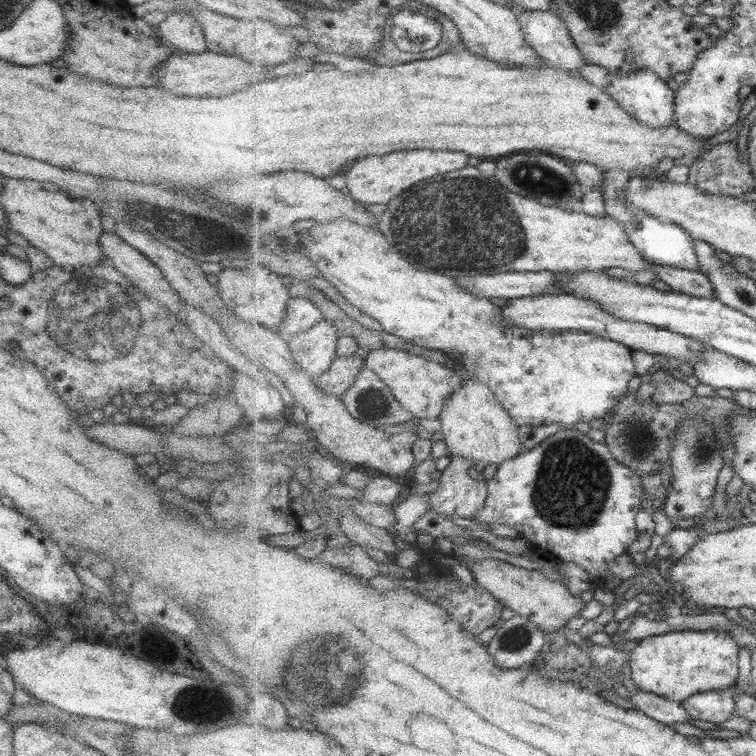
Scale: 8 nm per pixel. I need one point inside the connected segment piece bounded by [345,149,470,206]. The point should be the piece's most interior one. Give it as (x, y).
(377, 179)

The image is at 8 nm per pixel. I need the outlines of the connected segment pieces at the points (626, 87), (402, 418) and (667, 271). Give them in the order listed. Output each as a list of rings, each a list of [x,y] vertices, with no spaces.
[[[653,69],[617,73],[611,76],[611,80],[604,90],[619,103],[619,106],[622,106],[644,125],[666,127],[676,122],[674,85],[659,77]]]
[[[365,366],[362,371],[356,384],[341,396],[351,416],[375,428],[403,424],[414,418],[414,414],[396,399],[374,370]]]
[[[660,265],[651,266],[651,271],[671,286],[674,292],[695,295],[697,298],[715,299],[717,296],[715,286],[701,272]]]

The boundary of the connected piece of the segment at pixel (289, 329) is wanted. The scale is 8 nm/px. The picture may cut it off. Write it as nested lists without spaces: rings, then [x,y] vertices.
[[[291,299],[287,306],[287,318],[280,328],[282,336],[290,338],[300,332],[307,332],[324,319],[321,310],[311,302],[311,299]]]

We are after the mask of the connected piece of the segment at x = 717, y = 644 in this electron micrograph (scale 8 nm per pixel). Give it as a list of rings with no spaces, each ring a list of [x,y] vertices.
[[[688,630],[687,632],[670,632],[650,636],[640,641],[631,651],[629,664],[631,678],[639,690],[657,694],[682,704],[694,694],[712,690],[721,692],[737,684],[739,647],[737,641],[724,630],[709,630],[707,632]]]

